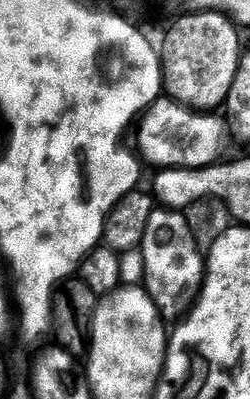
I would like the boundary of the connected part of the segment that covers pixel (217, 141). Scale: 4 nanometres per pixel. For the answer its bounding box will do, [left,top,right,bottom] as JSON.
[138,97,229,169]

